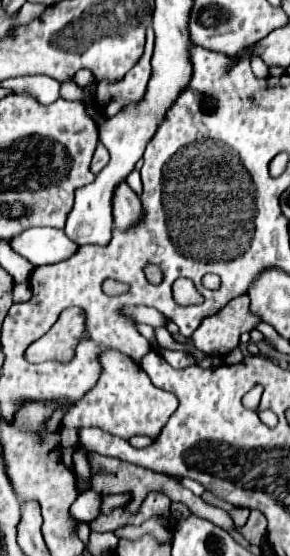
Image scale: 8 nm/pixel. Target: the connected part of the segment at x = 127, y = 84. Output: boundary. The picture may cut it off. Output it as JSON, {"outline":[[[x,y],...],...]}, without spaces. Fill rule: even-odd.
{"outline":[[[148,27],[146,49],[140,63],[136,63],[136,67],[132,67],[132,71],[128,71],[128,75],[124,75],[122,79],[116,81],[98,79],[94,83],[96,89],[92,95],[92,103],[100,113],[104,113],[104,117],[112,117],[122,109],[126,109],[128,105],[136,105],[144,99],[148,81],[152,77],[152,63],[150,63],[152,51],[154,51],[154,31],[152,27]]]}

